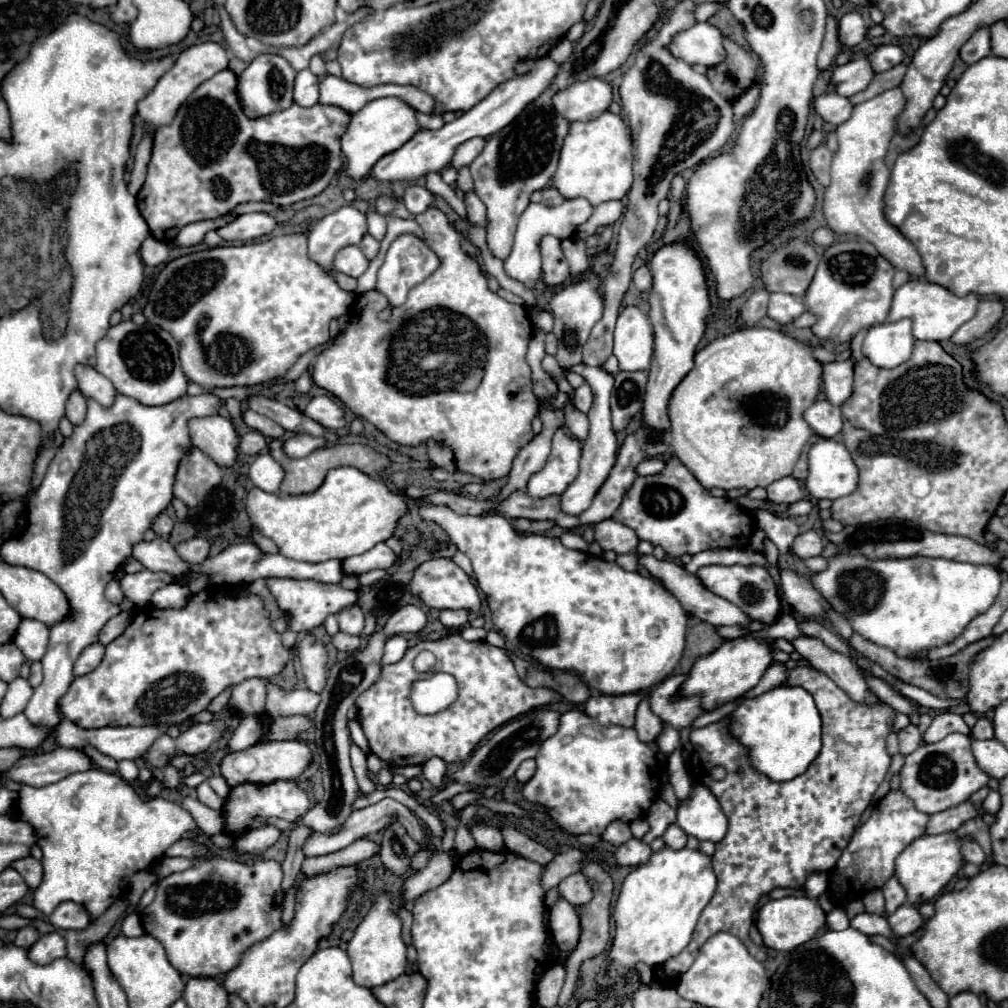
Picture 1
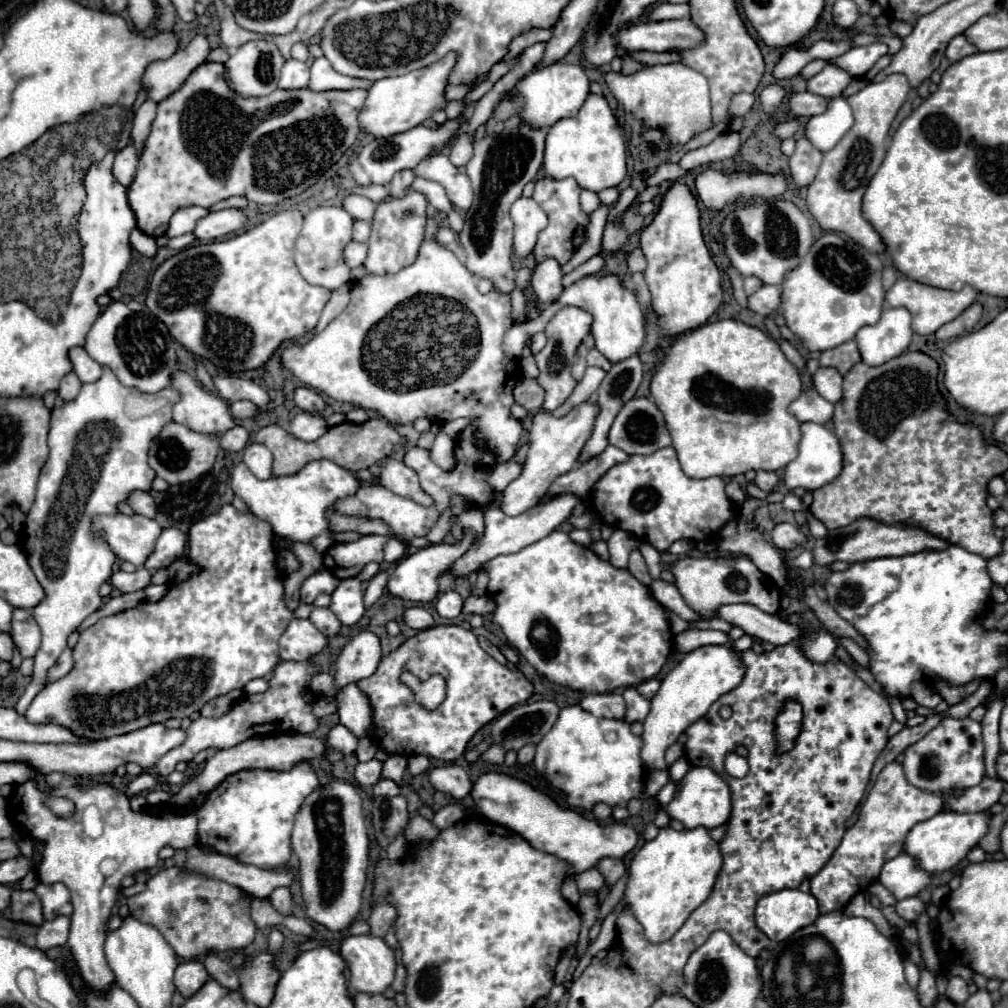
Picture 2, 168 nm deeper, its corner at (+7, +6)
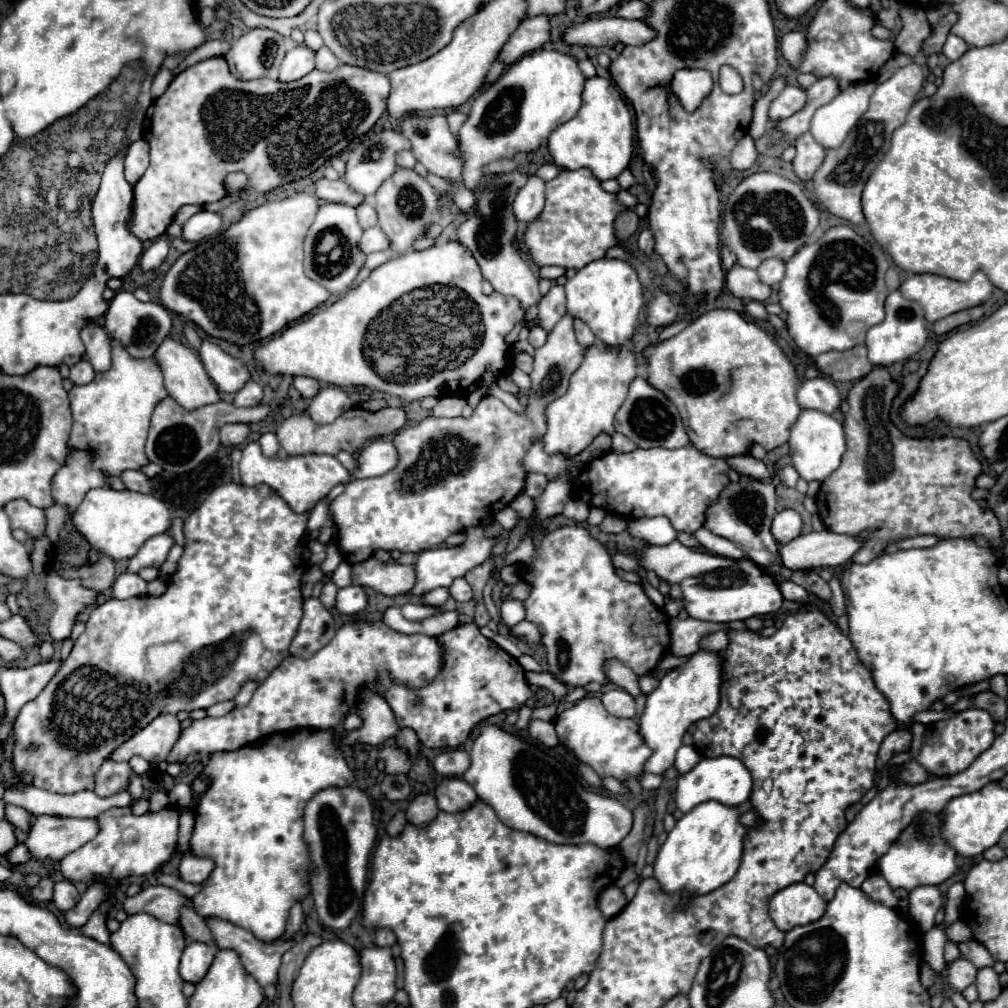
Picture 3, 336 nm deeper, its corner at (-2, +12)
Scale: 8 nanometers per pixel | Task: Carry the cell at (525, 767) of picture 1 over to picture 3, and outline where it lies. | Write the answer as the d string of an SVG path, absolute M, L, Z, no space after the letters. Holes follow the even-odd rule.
M531 720L529 722L529 734L533 740L545 744L545 746L557 746L557 732L553 728L553 722L545 722L545 720Z

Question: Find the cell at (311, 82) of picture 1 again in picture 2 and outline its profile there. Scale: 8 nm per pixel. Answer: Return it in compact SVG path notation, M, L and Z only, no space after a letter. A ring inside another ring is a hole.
M286 60L284 68L282 68L282 76L278 82L278 88L282 90L300 90L300 88L308 88L308 74L310 64L308 62L300 62L300 60Z

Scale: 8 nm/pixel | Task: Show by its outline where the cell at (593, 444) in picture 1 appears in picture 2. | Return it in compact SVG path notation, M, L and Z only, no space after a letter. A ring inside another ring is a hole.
M560 494L554 496L550 502L546 504L536 504L532 508L528 508L526 512L518 514L518 516L508 516L504 514L500 508L490 508L484 512L484 520L486 520L486 532L484 538L472 546L462 558L456 560L456 564L452 566L450 574L452 576L468 576L470 572L480 570L480 566L500 554L512 554L522 550L524 546L530 546L532 542L538 542L540 538L548 536L550 532L556 530L556 526L560 526L574 510L574 506L580 502L580 498L576 498L576 494Z

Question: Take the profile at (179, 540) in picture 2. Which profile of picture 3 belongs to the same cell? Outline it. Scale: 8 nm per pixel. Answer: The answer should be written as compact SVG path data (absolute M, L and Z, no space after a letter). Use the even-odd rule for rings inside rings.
M159 534L159 536L149 538L149 540L137 550L137 554L133 554L133 556L129 558L127 572L139 572L139 570L145 568L145 566L159 568L159 566L165 562L165 558L167 558L167 554L169 554L169 550L171 550L173 544L175 544L175 542L173 542L173 538L171 538L169 534Z

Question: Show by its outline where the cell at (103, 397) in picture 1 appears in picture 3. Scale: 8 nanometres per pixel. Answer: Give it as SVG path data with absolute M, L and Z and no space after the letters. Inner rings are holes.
M89 322L81 330L81 340L87 348L85 358L91 362L95 372L107 372L111 366L111 346L105 328L97 322Z

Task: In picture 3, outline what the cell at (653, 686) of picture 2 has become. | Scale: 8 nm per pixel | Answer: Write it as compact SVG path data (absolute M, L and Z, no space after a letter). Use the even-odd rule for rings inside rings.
M653 674L639 676L639 688L641 688L641 692L645 692L645 694L651 694L651 692L657 688L657 684L659 684L659 680L657 680Z

